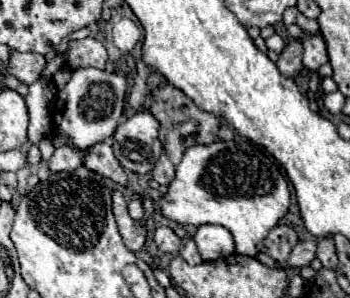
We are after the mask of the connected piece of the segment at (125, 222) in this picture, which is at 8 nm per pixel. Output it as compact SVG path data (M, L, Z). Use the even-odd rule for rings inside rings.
M113 191L113 215L115 215L115 221L119 225L125 247L133 253L143 249L145 239L147 239L147 227L129 215L127 203L125 203L125 197L121 191Z

